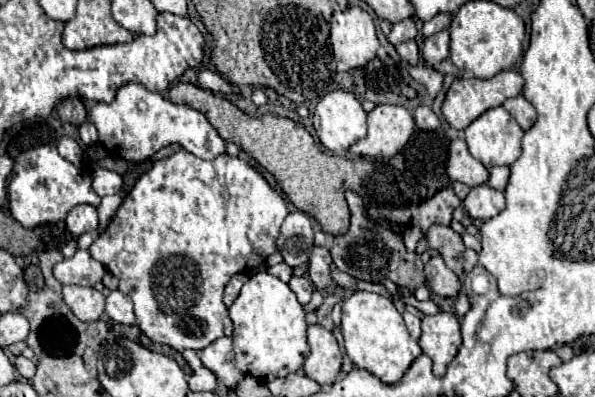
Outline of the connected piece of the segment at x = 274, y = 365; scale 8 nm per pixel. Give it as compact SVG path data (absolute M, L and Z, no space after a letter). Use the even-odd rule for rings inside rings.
M266 271L254 273L242 287L228 313L234 323L232 341L236 351L236 367L240 371L260 381L268 381L272 377L286 377L304 365L310 353L306 339L308 323L304 307L298 303L296 293L288 287L288 283Z

